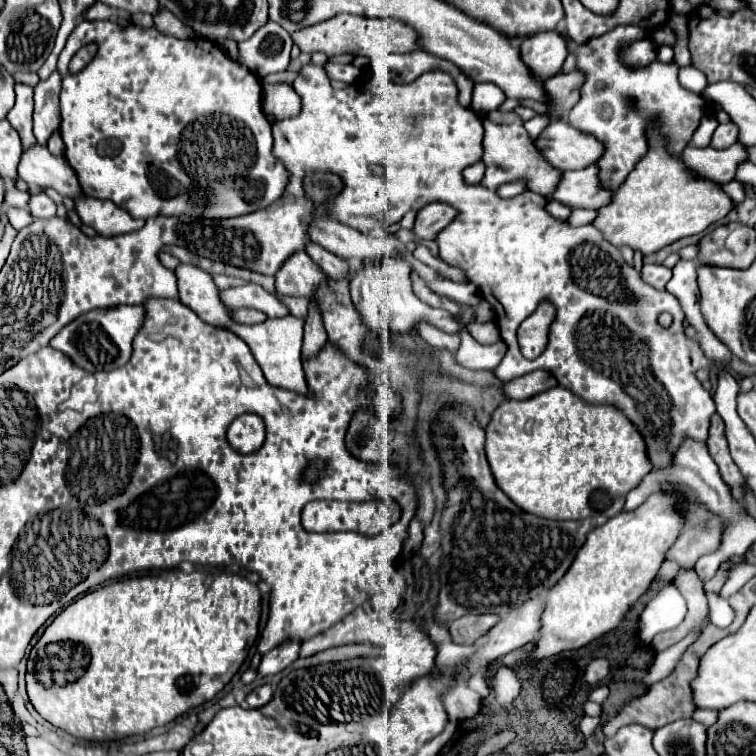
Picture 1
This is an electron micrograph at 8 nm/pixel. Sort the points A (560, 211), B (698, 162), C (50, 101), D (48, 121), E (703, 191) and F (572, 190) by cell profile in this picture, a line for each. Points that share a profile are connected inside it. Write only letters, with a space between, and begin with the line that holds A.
A
B
C D
E
F

